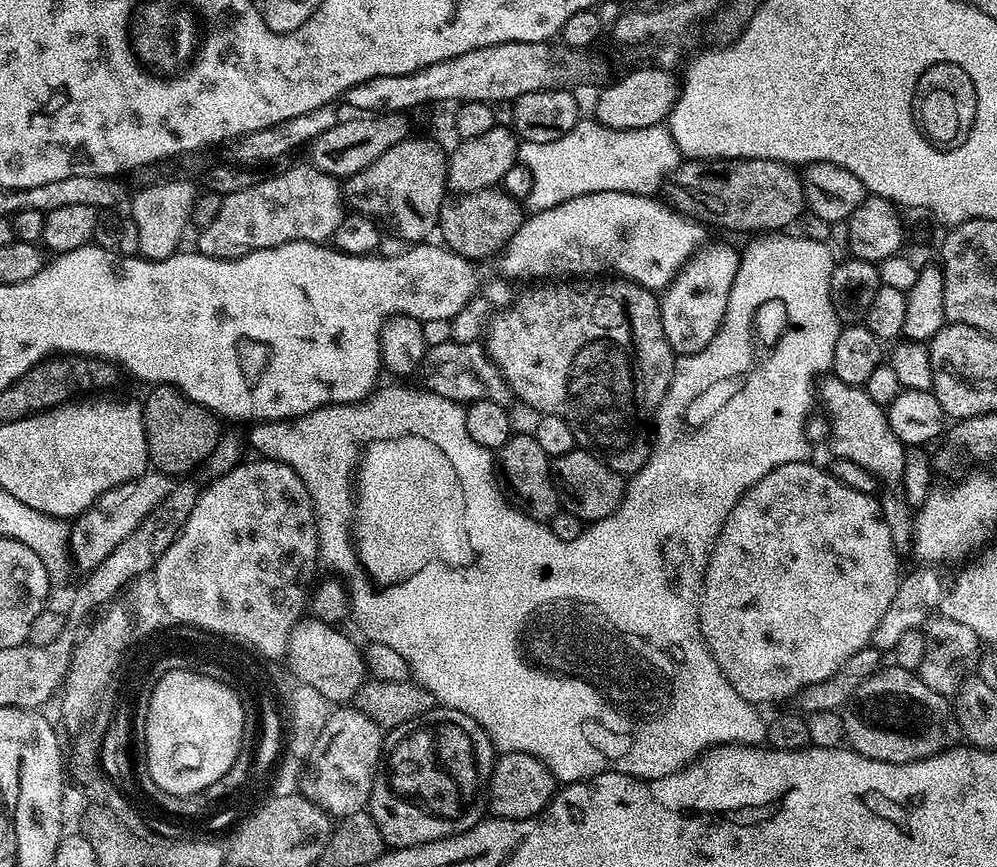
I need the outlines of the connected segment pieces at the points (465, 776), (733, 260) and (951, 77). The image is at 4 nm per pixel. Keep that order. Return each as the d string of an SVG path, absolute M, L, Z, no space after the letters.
M437 706L402 726L387 729L380 767L367 806L374 822L378 822L385 845L392 850L413 848L457 836L480 823L486 812L488 779L492 776L494 763L492 752L494 745L482 726L478 726L474 718L453 708Z
M707 244L688 257L659 297L662 330L666 330L666 338L677 357L702 350L718 334L718 326L722 326L726 314L726 302L730 302L730 286L734 286L738 274L739 251L735 252L728 244Z
M954 63L932 64L920 75L913 92L913 121L928 139L940 146L959 143L968 135L976 116L977 98L970 76Z

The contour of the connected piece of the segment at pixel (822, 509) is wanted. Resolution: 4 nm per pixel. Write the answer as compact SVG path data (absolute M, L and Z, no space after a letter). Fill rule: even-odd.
M808 460L790 462L786 466L778 466L770 470L762 478L746 490L738 498L734 510L726 518L718 538L714 542L712 552L708 555L708 569L704 571L704 582L700 593L700 633L712 651L712 657L726 674L730 686L742 694L748 703L763 706L767 700L776 700L779 696L788 696L814 682L820 682L833 676L839 668L847 664L848 659L869 647L872 631L876 629L878 618L886 612L886 606L894 598L894 590L898 590L902 579L900 560L896 557L898 546L892 540L892 531L884 515L880 513L880 502L875 495L858 490L850 490L850 486L842 486L842 482L834 479L831 471L819 468Z

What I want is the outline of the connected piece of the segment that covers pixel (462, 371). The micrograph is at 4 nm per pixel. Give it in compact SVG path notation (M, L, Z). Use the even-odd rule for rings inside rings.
M452 340L441 344L435 354L437 356L429 355L418 368L419 383L429 392L442 394L442 398L450 398L465 406L473 404L476 400L489 400L507 405L513 399L511 388L504 381L503 374L496 368L483 343L463 344Z

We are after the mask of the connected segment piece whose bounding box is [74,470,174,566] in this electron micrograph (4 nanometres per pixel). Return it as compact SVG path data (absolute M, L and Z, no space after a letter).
M149 470L137 480L131 480L102 494L92 507L87 508L77 517L78 543L74 546L77 558L87 566L93 566L105 560L110 550L114 550L114 546L118 546L122 538L129 536L140 525L142 518L150 514L150 510L154 510L154 506L158 506L158 502L162 502L166 494L170 494L172 487L174 487L173 477Z

